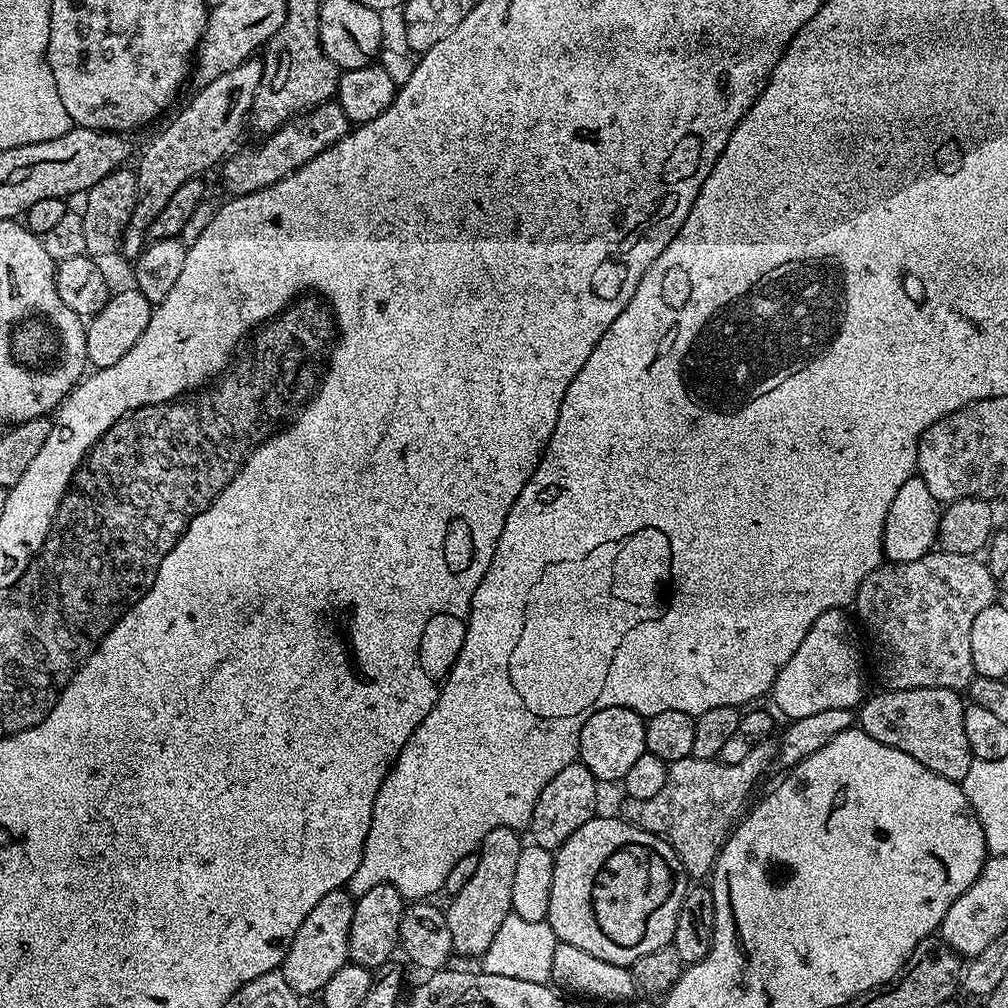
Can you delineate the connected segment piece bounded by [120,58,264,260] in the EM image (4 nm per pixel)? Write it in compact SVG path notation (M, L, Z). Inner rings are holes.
M253 58L234 66L234 70L226 70L226 74L218 74L218 78L214 78L214 82L203 85L199 89L200 93L145 146L144 153L140 156L140 165L135 165L134 168L136 174L135 208L120 247L121 253L124 252L129 260L134 260L139 256L146 243L150 222L158 216L159 211L166 206L166 202L170 202L174 190L178 190L178 186L182 186L188 180L197 179L201 174L204 174L200 172L214 167L216 163L217 167L233 151L232 143L239 138L244 124L246 128L246 121L249 119L254 102L254 94L258 90L258 82L262 82L263 73L263 59Z

